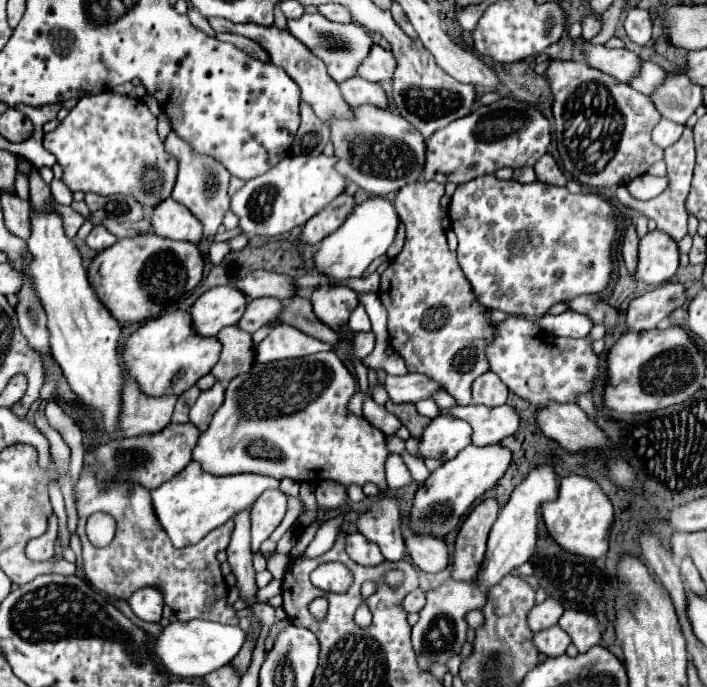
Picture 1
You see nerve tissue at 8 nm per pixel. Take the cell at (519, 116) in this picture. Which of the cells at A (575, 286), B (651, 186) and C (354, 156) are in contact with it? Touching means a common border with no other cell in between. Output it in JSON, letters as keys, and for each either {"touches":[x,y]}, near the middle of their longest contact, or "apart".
{"A":{"touches":[476,176]},"B":"apart","C":{"touches":[425,160]}}

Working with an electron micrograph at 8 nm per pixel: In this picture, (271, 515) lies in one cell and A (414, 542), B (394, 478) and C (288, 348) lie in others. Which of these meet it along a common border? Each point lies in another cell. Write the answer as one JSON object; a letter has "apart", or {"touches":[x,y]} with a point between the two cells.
{"A":"apart","B":"apart","C":"apart"}

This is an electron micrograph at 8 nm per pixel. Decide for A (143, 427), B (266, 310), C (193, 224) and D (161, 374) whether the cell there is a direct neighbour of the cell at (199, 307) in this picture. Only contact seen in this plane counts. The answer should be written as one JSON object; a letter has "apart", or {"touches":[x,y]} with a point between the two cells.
{"A":"apart","B":{"touches":[243,312]},"C":"apart","D":{"touches":[191,328]}}

